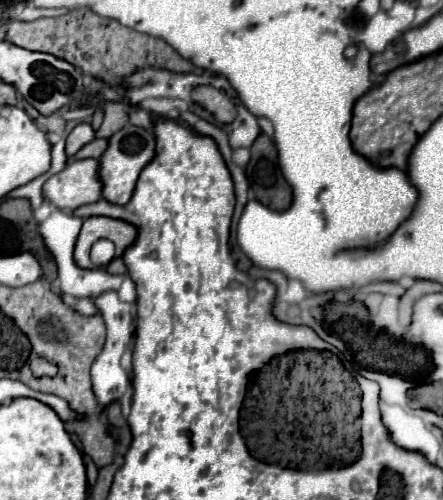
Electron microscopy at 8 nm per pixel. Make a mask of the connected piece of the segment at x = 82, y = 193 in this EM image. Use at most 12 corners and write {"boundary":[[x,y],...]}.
{"boundary":[[68,161],[42,195],[64,211],[102,197],[98,161]]}

